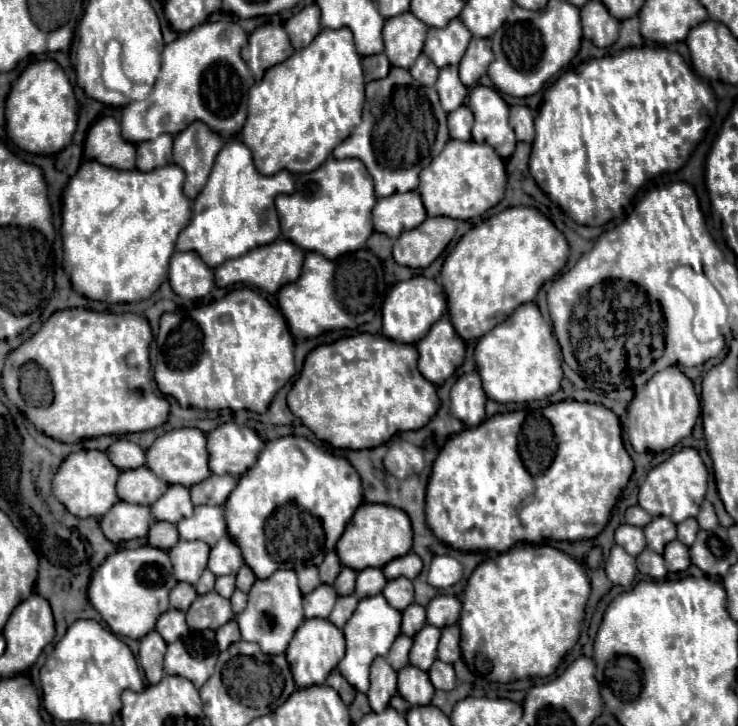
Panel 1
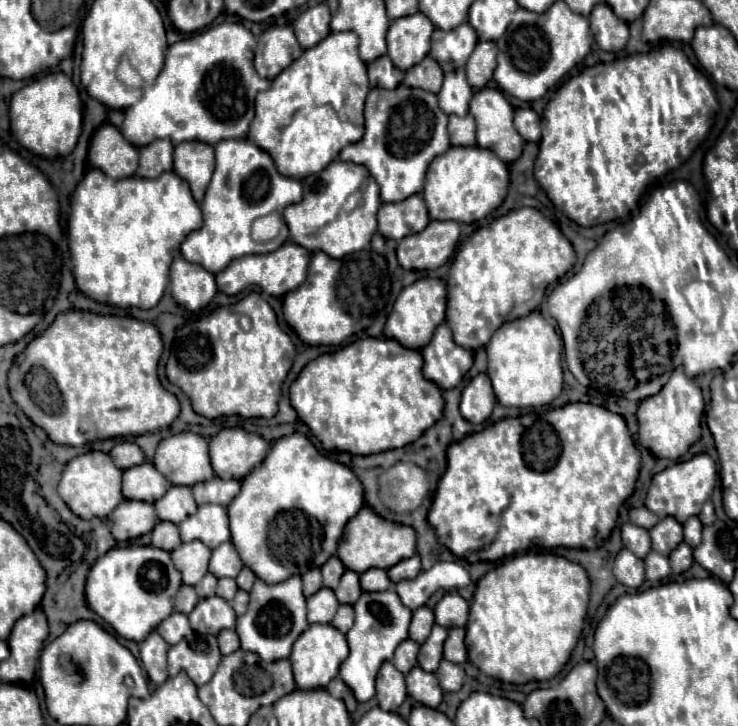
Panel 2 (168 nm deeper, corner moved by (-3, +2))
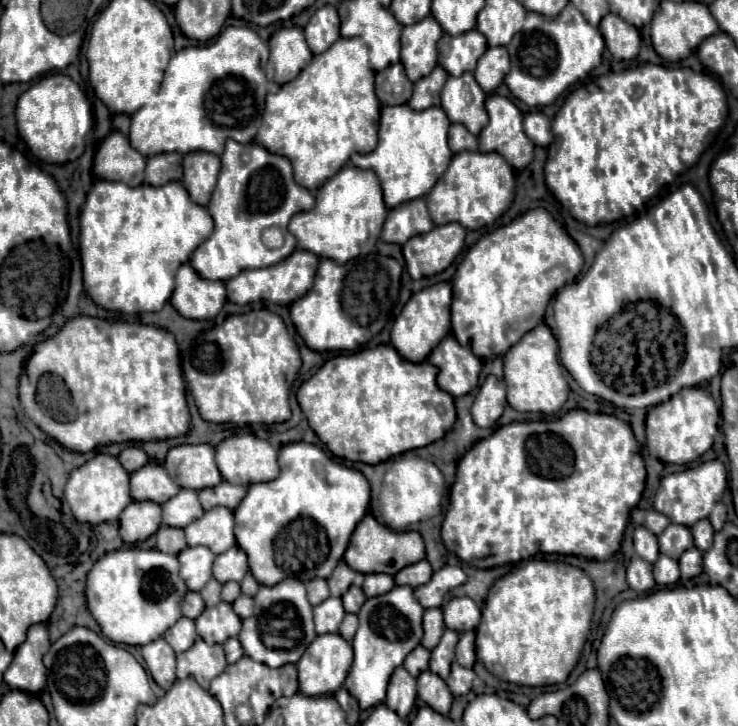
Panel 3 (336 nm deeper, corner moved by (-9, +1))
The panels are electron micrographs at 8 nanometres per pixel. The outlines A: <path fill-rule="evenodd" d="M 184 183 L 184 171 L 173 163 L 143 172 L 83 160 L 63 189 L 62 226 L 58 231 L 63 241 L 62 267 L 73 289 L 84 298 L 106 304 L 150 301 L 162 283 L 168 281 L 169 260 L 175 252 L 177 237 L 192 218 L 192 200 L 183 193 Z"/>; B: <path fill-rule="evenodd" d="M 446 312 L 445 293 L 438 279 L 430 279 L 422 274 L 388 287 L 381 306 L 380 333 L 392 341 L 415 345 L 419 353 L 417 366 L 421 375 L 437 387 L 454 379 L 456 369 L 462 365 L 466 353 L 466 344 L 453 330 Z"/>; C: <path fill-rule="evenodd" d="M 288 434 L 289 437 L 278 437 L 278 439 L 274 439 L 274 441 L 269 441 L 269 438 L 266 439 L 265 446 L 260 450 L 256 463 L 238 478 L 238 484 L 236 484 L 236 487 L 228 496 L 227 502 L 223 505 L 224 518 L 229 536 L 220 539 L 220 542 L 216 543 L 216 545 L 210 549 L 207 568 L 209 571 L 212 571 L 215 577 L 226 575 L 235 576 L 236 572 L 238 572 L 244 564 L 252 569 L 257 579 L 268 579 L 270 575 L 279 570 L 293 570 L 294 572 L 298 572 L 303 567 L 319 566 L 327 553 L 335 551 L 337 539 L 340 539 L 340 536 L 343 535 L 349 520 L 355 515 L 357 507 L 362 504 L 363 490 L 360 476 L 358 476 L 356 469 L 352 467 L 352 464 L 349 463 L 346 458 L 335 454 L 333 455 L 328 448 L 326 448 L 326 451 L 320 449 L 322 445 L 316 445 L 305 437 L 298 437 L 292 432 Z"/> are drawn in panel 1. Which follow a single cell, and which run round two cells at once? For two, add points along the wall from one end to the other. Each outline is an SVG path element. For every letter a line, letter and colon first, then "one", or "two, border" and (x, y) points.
A: one
B: two, border (445, 315), (438, 319), (414, 344)
C: two, border (229, 535), (239, 548), (245, 563)

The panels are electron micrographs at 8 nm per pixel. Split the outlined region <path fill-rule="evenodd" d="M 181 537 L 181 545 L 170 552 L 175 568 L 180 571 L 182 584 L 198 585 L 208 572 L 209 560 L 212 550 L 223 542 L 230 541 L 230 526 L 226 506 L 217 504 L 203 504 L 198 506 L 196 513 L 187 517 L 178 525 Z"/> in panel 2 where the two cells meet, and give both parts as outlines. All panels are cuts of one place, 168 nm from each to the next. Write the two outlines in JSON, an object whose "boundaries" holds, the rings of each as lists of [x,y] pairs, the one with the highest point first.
{"boundaries":[[[[203,504],[196,513],[178,525],[181,542],[199,540],[214,550],[223,542],[230,541],[230,526],[226,506]]],[[[202,541],[182,542],[178,549],[170,552],[175,568],[180,571],[182,584],[198,585],[208,572],[212,549]]]]}

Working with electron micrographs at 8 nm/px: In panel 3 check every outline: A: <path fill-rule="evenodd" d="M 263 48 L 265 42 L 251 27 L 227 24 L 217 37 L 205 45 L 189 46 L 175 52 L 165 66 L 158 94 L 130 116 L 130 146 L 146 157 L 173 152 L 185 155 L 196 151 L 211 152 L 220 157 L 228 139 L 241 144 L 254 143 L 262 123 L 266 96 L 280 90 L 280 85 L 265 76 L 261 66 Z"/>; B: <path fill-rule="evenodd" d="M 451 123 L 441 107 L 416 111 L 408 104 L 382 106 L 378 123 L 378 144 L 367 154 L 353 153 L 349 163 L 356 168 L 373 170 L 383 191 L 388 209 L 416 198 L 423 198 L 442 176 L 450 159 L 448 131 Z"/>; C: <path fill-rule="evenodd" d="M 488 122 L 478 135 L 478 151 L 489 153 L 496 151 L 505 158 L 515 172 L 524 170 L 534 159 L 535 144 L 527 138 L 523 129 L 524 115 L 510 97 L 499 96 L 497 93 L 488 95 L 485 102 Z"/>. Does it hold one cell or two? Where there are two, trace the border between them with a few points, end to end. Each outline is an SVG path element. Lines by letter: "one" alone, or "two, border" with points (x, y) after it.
A: one
B: one
C: one

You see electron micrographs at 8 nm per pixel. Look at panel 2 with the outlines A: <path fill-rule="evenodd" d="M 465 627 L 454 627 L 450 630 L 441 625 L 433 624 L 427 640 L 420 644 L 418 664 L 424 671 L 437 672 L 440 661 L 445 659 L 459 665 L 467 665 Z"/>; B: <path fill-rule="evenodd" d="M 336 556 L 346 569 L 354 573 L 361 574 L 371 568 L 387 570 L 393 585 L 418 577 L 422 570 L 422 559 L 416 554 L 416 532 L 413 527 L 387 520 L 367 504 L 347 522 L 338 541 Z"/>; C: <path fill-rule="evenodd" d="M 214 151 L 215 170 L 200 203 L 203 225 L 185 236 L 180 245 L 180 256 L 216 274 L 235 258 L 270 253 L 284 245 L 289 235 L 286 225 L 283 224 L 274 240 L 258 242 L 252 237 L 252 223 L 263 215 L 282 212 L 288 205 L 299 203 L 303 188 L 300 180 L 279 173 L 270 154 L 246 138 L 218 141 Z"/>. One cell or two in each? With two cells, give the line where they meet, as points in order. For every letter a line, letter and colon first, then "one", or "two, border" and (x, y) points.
A: two, border (448, 630), (442, 647), (444, 658)
B: two, border (416, 554), (408, 556), (385, 569)
C: one

